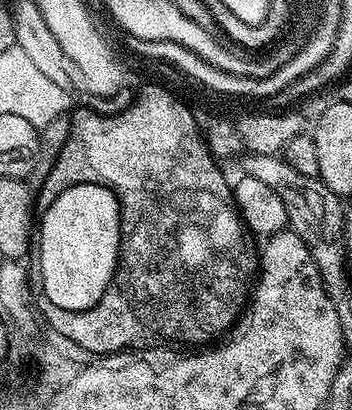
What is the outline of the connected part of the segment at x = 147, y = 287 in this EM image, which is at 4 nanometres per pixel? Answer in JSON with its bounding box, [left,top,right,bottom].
[35,84,258,355]

